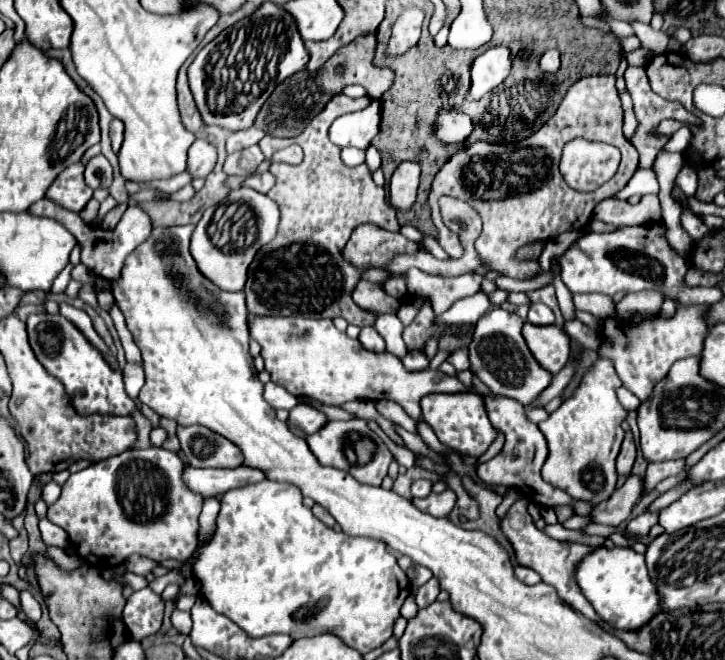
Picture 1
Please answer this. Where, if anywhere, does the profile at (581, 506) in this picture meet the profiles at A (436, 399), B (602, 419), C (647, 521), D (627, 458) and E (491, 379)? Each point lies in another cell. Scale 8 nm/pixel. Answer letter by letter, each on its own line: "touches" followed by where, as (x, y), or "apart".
A: touches (488, 414)
B: touches (550, 482)
C: apart
D: apart
E: touches (511, 398)

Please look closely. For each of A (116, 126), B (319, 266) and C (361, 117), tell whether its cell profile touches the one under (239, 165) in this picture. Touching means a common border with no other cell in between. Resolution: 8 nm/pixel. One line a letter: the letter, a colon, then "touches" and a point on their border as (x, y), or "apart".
A: apart
B: touches (263, 159)
C: apart

